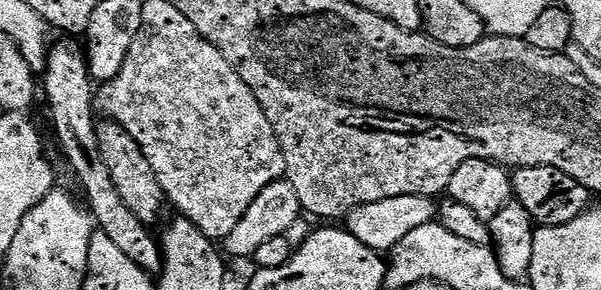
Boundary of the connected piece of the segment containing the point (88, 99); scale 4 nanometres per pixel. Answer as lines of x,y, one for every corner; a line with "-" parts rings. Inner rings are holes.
60,40
64,41
57,45
55,42
48,49
47,64
42,70
42,93
48,96
48,107
52,111
52,123
56,127
60,147
77,181
84,188
87,208
99,232
107,235
133,263
138,263
138,267
150,274
159,274
164,268
161,242
157,238
155,241
153,230
144,225
142,219
126,207
126,203
122,203
122,195
118,195
118,187
114,187
114,179
110,179
110,171
106,171
106,163
102,163
102,151
98,151
98,113
94,108
94,82
92,72
88,70
85,50
72,42
75,40

